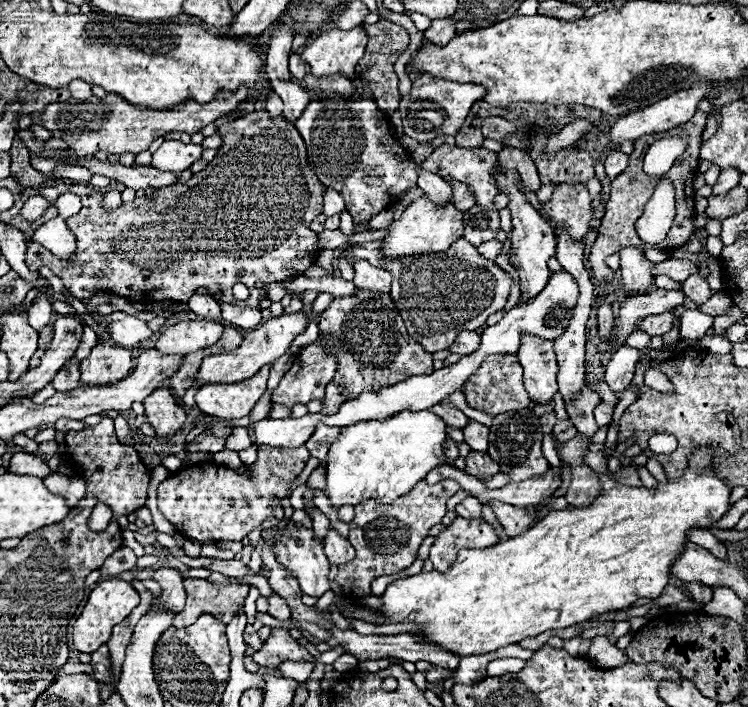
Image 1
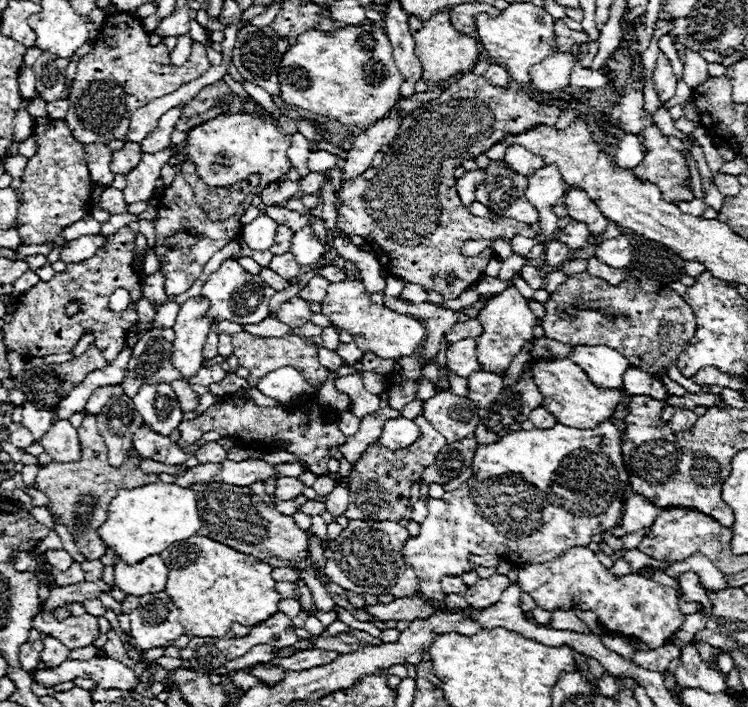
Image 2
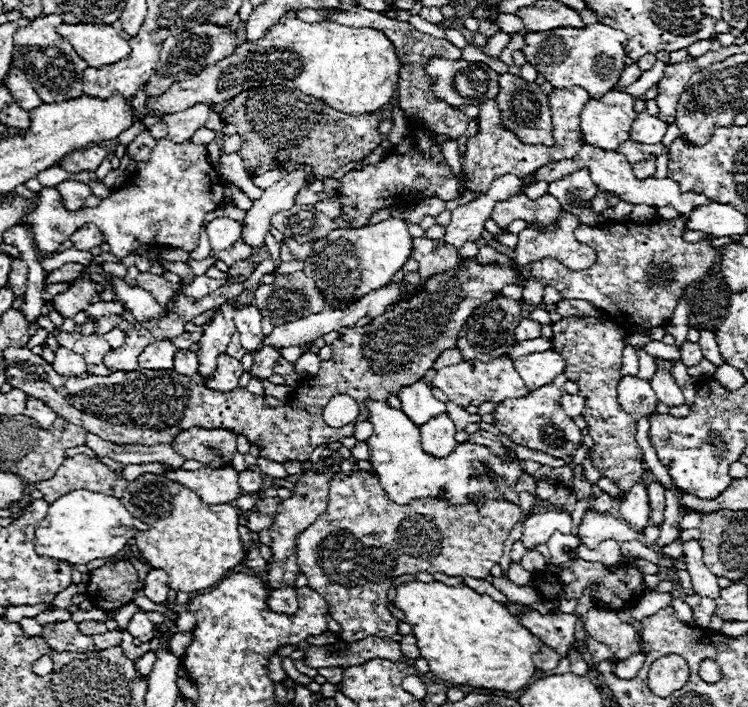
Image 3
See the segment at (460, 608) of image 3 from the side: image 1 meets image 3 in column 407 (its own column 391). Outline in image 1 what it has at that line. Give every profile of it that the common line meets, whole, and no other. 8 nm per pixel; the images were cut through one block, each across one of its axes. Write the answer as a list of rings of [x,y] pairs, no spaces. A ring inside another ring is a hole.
[[[694,448],[690,458],[688,458],[688,466],[682,472],[682,476],[678,480],[668,480],[668,482],[658,482],[656,488],[646,488],[646,486],[622,486],[618,482],[614,482],[612,475],[607,470],[604,473],[598,473],[600,478],[600,496],[594,500],[594,504],[590,504],[588,508],[564,508],[558,512],[548,512],[536,526],[532,526],[530,530],[526,530],[524,534],[518,534],[514,538],[508,538],[504,542],[498,542],[496,546],[488,548],[488,550],[462,550],[458,554],[458,560],[452,564],[452,568],[446,574],[440,574],[436,570],[432,572],[420,572],[416,576],[408,576],[404,580],[394,580],[386,592],[382,594],[382,602],[384,606],[378,610],[380,614],[384,614],[386,618],[390,618],[390,622],[418,622],[418,624],[426,624],[426,630],[418,630],[418,634],[428,636],[428,640],[436,640],[436,644],[444,644],[450,652],[460,652],[460,656],[472,656],[472,654],[488,654],[494,652],[502,646],[520,642],[524,638],[534,638],[546,630],[554,630],[554,628],[568,628],[580,622],[586,622],[602,612],[608,610],[622,610],[632,606],[636,600],[640,598],[658,598],[660,592],[666,588],[668,578],[670,578],[670,568],[676,562],[676,558],[684,552],[684,546],[688,544],[688,530],[694,528],[702,528],[702,530],[710,530],[714,522],[718,522],[730,508],[730,486],[726,480],[716,476],[714,464],[712,464],[712,448]]]

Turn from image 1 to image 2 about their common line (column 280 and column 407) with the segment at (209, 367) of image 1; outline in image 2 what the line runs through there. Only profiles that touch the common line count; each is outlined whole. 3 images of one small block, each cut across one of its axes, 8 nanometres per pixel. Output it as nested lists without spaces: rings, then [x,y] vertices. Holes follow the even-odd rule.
[[[332,282],[328,286],[328,296],[322,300],[322,314],[328,316],[331,325],[340,333],[345,330],[358,336],[356,346],[364,352],[374,352],[382,358],[402,358],[416,352],[416,348],[426,338],[426,328],[412,316],[398,314],[384,304],[374,304],[370,292],[362,282]]]

